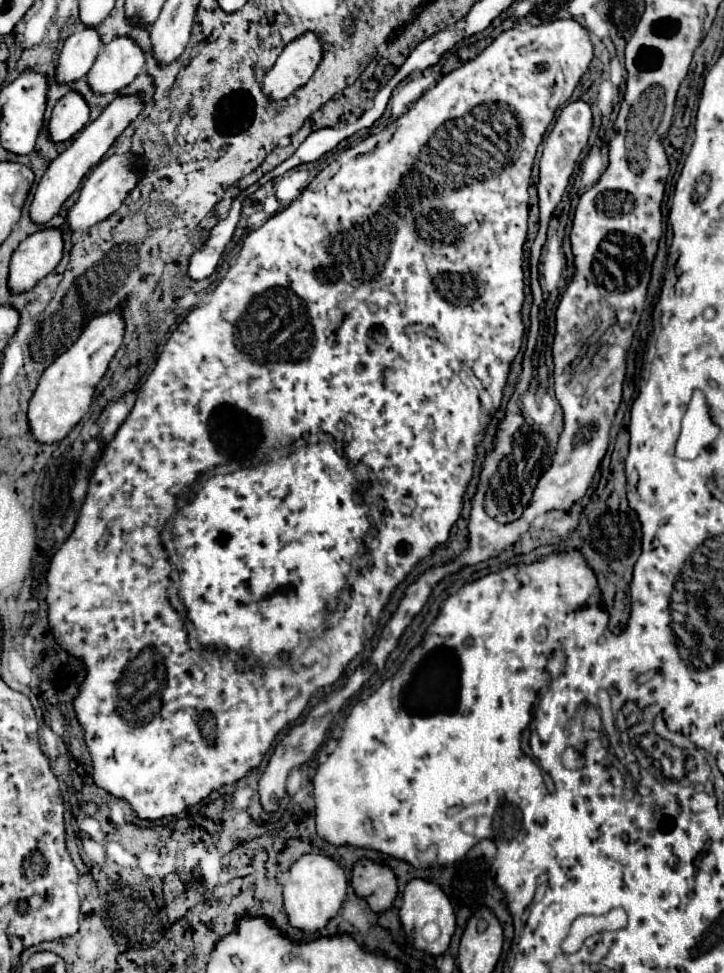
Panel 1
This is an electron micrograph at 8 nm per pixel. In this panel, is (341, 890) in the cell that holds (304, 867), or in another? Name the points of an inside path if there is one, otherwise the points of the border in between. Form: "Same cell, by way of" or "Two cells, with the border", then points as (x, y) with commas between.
Same cell, by way of (323, 880)

